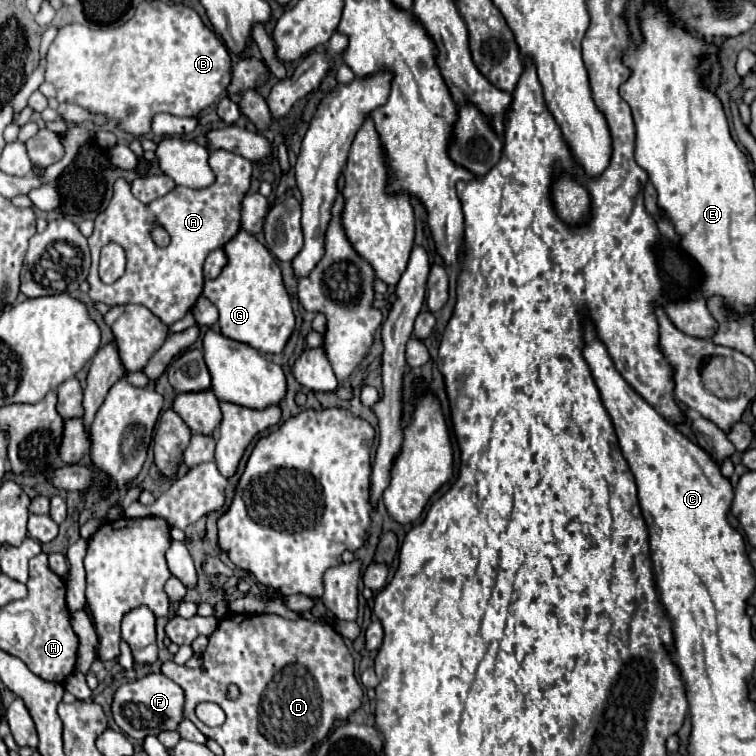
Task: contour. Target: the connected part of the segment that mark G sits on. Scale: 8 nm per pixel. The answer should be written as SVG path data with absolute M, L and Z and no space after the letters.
M239 230L235 238L227 242L225 254L229 262L223 272L213 280L205 280L203 286L203 296L219 310L221 334L263 354L283 352L295 330L295 314L275 258L245 230Z

